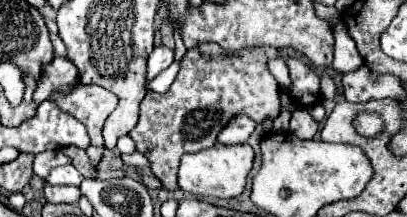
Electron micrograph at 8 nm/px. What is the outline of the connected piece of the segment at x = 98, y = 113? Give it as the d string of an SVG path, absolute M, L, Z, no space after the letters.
M79 76L71 92L53 92L49 100L53 100L57 108L61 108L63 112L69 112L87 128L91 146L103 144L103 134L101 134L103 122L117 108L117 102L119 102L113 92L101 86L81 84Z

